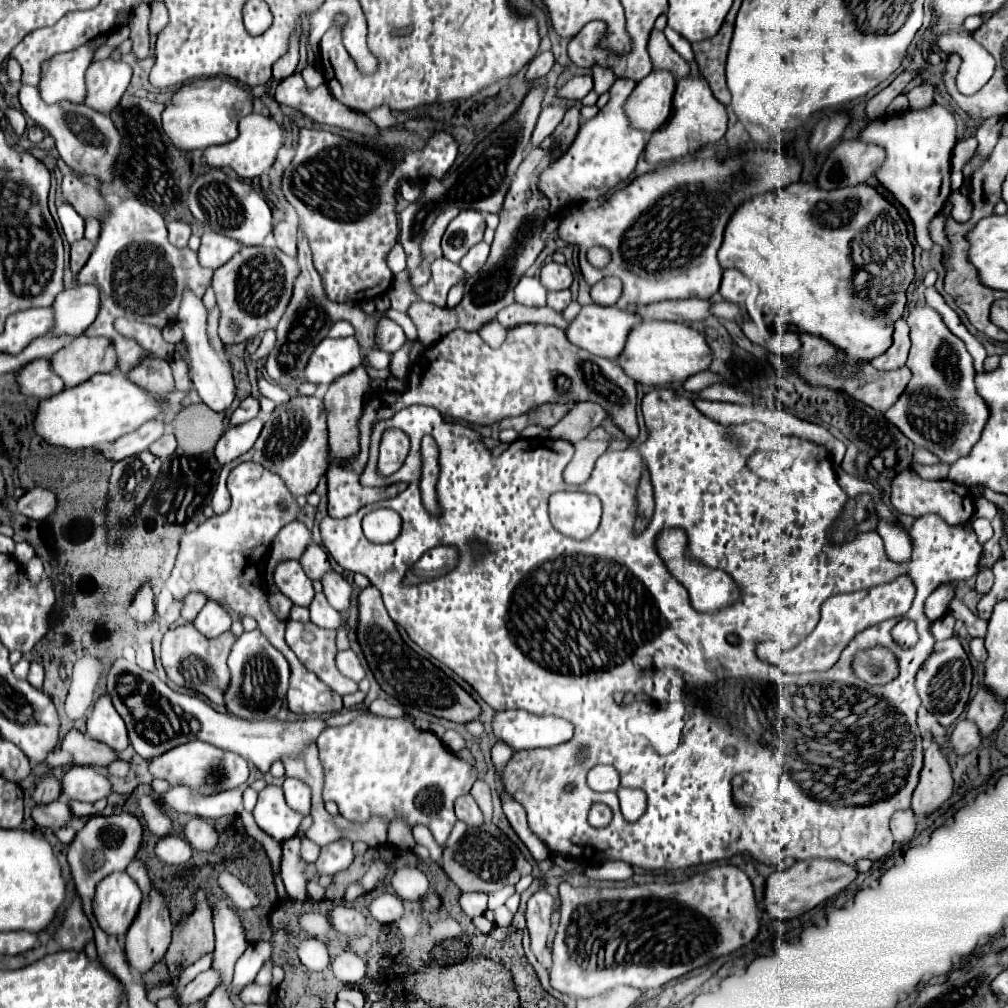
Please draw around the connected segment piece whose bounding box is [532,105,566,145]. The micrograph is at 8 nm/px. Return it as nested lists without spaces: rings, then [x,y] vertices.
[[[548,105],[542,113],[540,113],[540,119],[536,123],[536,129],[534,129],[534,135],[532,135],[532,145],[540,145],[540,141],[544,137],[548,137],[556,125],[562,121],[566,109],[562,105]]]

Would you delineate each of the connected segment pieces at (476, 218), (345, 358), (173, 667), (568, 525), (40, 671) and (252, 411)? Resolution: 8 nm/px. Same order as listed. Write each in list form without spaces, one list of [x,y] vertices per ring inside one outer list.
[[[464,209],[460,211],[452,223],[448,225],[444,237],[442,237],[442,251],[444,257],[450,259],[452,263],[458,263],[470,247],[482,241],[486,223],[480,211],[474,209]]]
[[[326,337],[312,353],[306,369],[304,381],[314,385],[330,385],[344,373],[350,373],[362,365],[362,353],[354,337],[330,339]]]
[[[180,625],[176,629],[170,629],[164,633],[162,637],[162,665],[166,669],[166,675],[178,685],[178,687],[186,687],[192,691],[202,693],[204,697],[208,697],[212,703],[222,705],[222,691],[224,685],[228,685],[228,653],[232,647],[232,641],[236,637],[226,631],[216,639],[208,639],[204,637],[194,625]]]
[[[562,491],[550,497],[552,525],[572,539],[588,539],[594,535],[600,523],[600,513],[600,501],[590,493]]]
[[[30,663],[30,671],[28,671],[28,683],[36,689],[42,687],[42,681],[44,681],[45,671],[44,667],[40,663]]]
[[[246,397],[246,399],[240,403],[240,407],[232,413],[230,423],[232,423],[232,425],[246,423],[246,421],[250,421],[252,417],[256,417],[258,411],[260,411],[260,403],[258,403],[258,399],[256,399],[256,397]]]

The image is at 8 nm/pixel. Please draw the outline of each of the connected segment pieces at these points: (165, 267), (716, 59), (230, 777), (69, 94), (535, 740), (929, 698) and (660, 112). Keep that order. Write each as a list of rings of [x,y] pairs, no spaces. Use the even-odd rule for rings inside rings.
[[[122,199],[122,203],[110,205],[108,213],[100,219],[100,225],[102,231],[92,251],[92,257],[78,273],[78,283],[98,285],[102,299],[100,313],[96,321],[86,329],[86,335],[108,337],[120,353],[120,371],[128,373],[128,369],[132,369],[132,365],[136,365],[136,361],[140,361],[146,351],[136,341],[120,335],[114,329],[114,319],[132,319],[132,315],[136,313],[136,319],[154,323],[160,329],[174,323],[184,285],[188,285],[198,297],[202,297],[206,287],[210,285],[212,269],[206,269],[198,263],[196,251],[188,247],[174,247],[168,241],[162,215],[152,207],[140,203],[138,199]]]
[[[726,21],[722,31],[716,37],[692,45],[698,69],[700,69],[702,77],[708,81],[714,97],[722,105],[728,105],[728,89],[726,89],[726,81],[724,81],[724,65],[726,65],[728,45],[730,45],[730,39],[732,39],[732,33],[730,33],[732,27],[734,25],[730,21]]]
[[[190,741],[190,743],[184,743],[164,755],[152,759],[150,771],[154,777],[166,779],[170,785],[188,785],[202,793],[218,793],[218,791],[234,789],[234,787],[240,787],[242,783],[246,783],[250,767],[248,767],[248,761],[244,757],[240,757],[238,753],[214,747],[204,741]]]
[[[90,43],[60,53],[44,63],[44,73],[40,79],[40,95],[48,103],[62,99],[82,103],[86,99],[86,69],[92,63],[94,47]]]
[[[498,711],[494,733],[514,749],[538,749],[566,743],[574,737],[574,725],[562,717],[532,715],[526,711]]]
[[[946,639],[946,641],[936,641],[932,657],[922,665],[920,673],[916,675],[916,687],[922,699],[922,705],[938,717],[940,725],[950,727],[958,715],[964,711],[970,689],[972,689],[972,665],[968,659],[968,653],[964,651],[960,639]]]
[[[654,69],[648,77],[644,77],[638,83],[638,87],[632,91],[632,97],[628,97],[628,105],[626,105],[626,113],[632,125],[636,125],[636,129],[644,129],[646,133],[656,131],[664,121],[668,121],[672,113],[674,91],[676,91],[676,77],[666,69]]]

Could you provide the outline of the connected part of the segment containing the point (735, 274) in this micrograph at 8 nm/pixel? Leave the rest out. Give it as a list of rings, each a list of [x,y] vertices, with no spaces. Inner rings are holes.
[[[726,269],[726,271],[722,273],[720,295],[722,295],[726,301],[744,305],[748,293],[750,293],[750,279],[744,277],[738,269]]]

